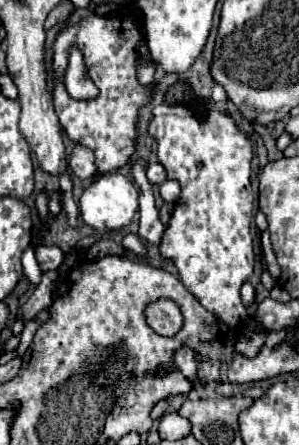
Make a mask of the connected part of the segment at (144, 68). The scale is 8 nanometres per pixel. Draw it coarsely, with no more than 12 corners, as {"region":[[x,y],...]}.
{"region":[[140,59],[138,79],[143,85],[155,80],[156,68],[148,59]]}

